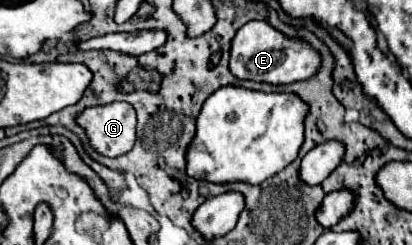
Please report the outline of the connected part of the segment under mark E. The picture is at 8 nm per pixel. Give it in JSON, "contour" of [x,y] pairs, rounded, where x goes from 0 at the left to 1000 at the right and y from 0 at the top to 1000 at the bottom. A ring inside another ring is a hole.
{"contour":[[[643,82],[600,90],[570,155],[561,163],[561,237],[556,237],[561,302],[580,327],[614,327],[614,335],[648,335],[663,351],[706,343],[726,327],[755,318],[774,286],[774,220],[740,171],[721,155],[697,155],[692,139],[672,131]]]}

